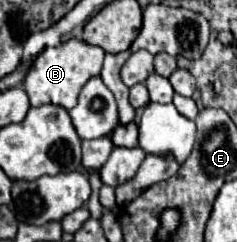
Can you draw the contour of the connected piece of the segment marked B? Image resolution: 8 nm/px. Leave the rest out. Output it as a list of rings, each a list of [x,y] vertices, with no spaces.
[[[68,39],[66,43],[62,43],[60,47],[46,47],[32,63],[32,67],[26,73],[24,79],[24,89],[30,97],[30,105],[32,107],[40,107],[46,103],[52,105],[60,105],[64,109],[72,109],[80,89],[86,85],[86,81],[94,75],[100,75],[102,69],[102,61],[104,61],[104,49],[88,45],[80,39]]]

